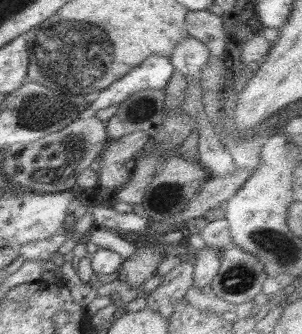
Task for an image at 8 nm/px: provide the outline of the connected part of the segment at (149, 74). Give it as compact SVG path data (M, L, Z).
M150 55L143 63L135 66L128 74L102 89L93 102L85 109L86 115L96 113L110 105L119 105L133 93L144 89L165 90L169 78L176 72L170 58Z

